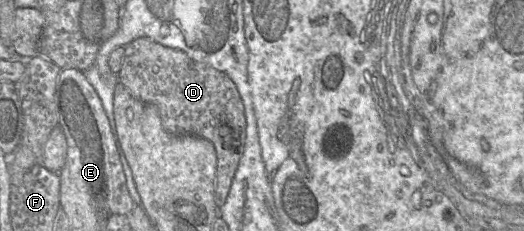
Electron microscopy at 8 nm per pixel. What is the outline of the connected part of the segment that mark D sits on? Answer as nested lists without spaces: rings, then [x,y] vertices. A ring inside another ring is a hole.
[[[146,37],[138,38],[124,47],[124,60],[118,73],[120,83],[140,101],[155,105],[163,127],[171,134],[194,135],[213,144],[217,156],[215,199],[219,209],[227,200],[246,142],[244,104],[235,84],[223,72],[191,59],[181,50],[165,47]]]

